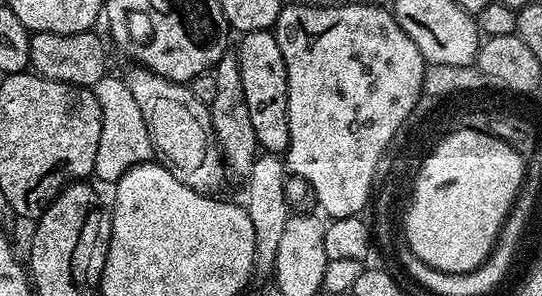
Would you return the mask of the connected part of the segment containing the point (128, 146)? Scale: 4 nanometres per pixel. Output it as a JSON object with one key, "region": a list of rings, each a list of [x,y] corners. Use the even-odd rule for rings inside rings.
{"region":[[[106,75],[92,86],[98,105],[102,109],[102,130],[98,138],[97,158],[94,159],[95,171],[93,176],[108,185],[115,184],[126,170],[134,165],[140,165],[144,161],[153,158],[154,150],[149,131],[146,129],[142,111],[130,94],[123,78]]]}

